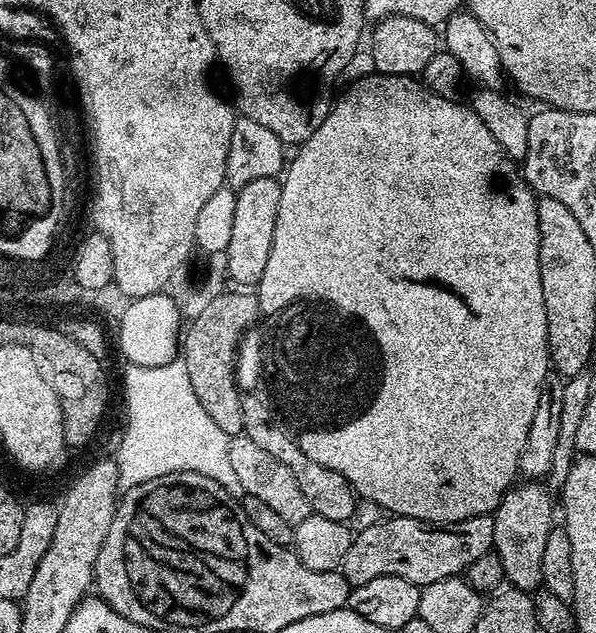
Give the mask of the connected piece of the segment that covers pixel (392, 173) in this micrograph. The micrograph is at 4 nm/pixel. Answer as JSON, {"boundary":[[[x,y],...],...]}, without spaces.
{"boundary":[[[376,72],[372,76],[363,77],[356,81],[346,91],[347,94],[336,103],[331,109],[327,118],[324,116],[319,121],[317,131],[309,135],[309,139],[303,145],[298,146],[295,158],[290,158],[285,169],[285,176],[281,184],[281,207],[277,211],[277,227],[273,235],[273,247],[269,251],[269,263],[265,263],[265,275],[261,275],[257,286],[260,314],[267,314],[269,311],[279,311],[279,305],[287,301],[287,297],[296,297],[298,293],[324,293],[331,297],[331,301],[339,301],[339,305],[347,305],[351,313],[359,313],[359,317],[367,317],[367,325],[375,329],[379,341],[383,344],[383,353],[387,353],[387,385],[383,385],[383,393],[379,393],[379,401],[375,401],[375,409],[363,417],[363,421],[355,421],[355,425],[347,425],[347,429],[339,429],[339,433],[311,433],[311,437],[303,437],[299,444],[301,451],[313,459],[313,463],[321,463],[321,467],[329,467],[337,471],[337,475],[345,475],[349,483],[355,488],[359,497],[373,499],[373,503],[381,503],[388,514],[396,517],[412,517],[422,521],[431,521],[435,525],[442,525],[453,521],[464,521],[470,517],[486,517],[494,514],[495,509],[502,503],[507,490],[516,484],[519,470],[519,460],[525,447],[526,437],[529,435],[530,424],[533,423],[533,413],[537,408],[537,401],[541,396],[542,387],[549,378],[549,350],[547,347],[547,316],[545,315],[545,295],[541,291],[541,267],[539,266],[539,224],[537,223],[536,194],[533,192],[522,172],[517,168],[516,162],[501,151],[497,139],[489,135],[489,127],[481,123],[481,119],[471,110],[470,104],[441,99],[433,91],[429,91],[422,80],[414,76],[398,77],[392,73]]]}

